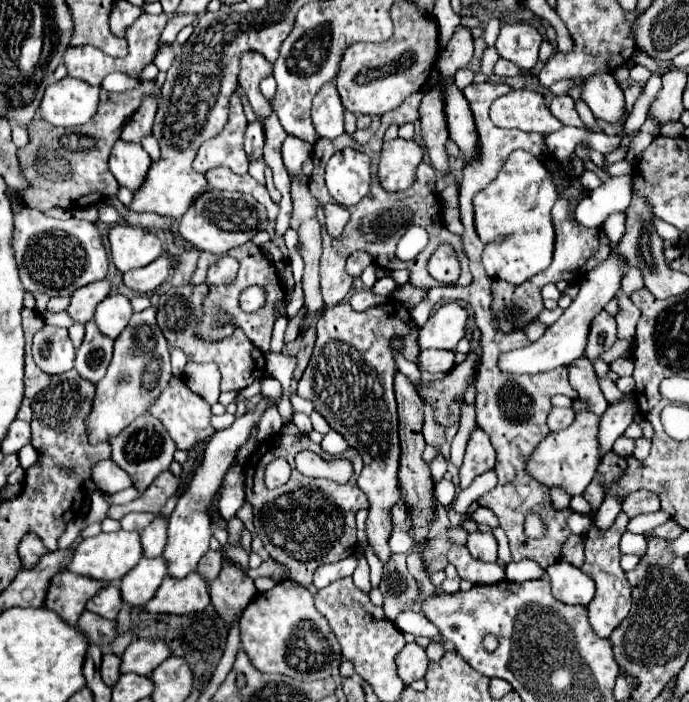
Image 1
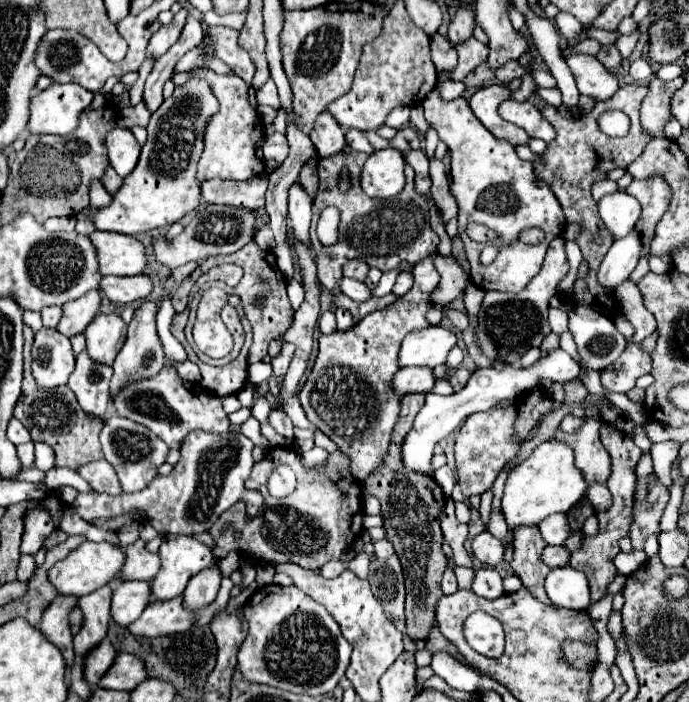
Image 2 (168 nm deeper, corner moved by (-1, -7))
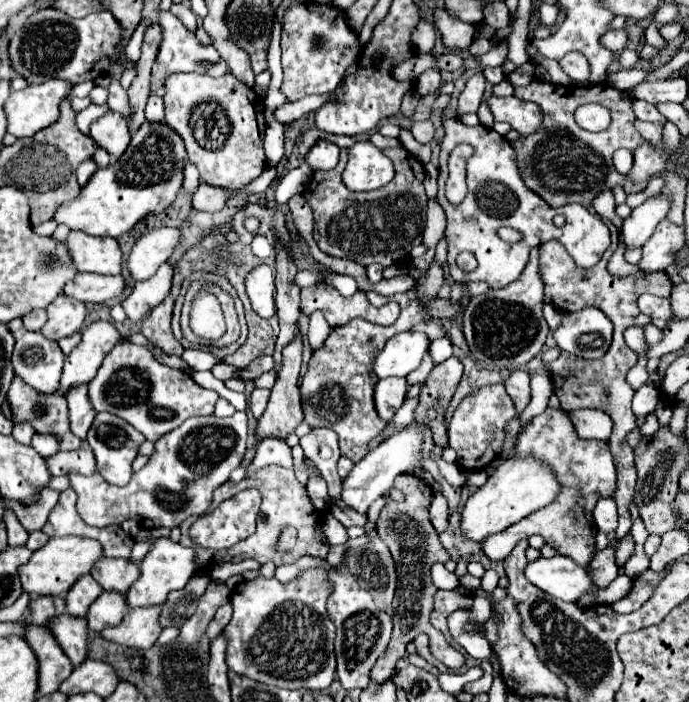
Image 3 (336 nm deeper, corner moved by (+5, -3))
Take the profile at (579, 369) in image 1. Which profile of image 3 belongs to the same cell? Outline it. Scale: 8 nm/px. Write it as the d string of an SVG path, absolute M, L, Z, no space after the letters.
M547 407L541 415L537 415L525 427L523 435L517 441L517 457L525 457L529 453L553 465L553 471L563 483L561 495L557 495L557 499L549 507L543 507L541 511L535 511L533 515L529 515L529 519L521 519L521 523L515 523L513 527L507 527L505 531L495 533L493 537L487 537L481 543L481 549L491 561L501 561L509 555L509 551L521 539L537 533L537 535L543 535L545 541L553 545L559 555L567 555L575 563L585 565L595 551L597 531L595 531L595 521L593 521L593 507L599 497L613 495L617 487L609 445L607 441L599 441L599 439L577 437L577 433L573 431L569 423L567 413Z

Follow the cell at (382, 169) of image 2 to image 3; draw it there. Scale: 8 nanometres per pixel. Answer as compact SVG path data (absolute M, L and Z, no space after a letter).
M359 141L349 149L343 183L351 191L373 191L387 185L395 175L393 163L371 141Z

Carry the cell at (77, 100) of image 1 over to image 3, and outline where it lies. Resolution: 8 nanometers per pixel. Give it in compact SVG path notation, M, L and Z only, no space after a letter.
M49 79L41 85L27 85L21 91L13 91L5 103L5 113L7 113L7 121L9 121L7 131L15 137L29 137L45 127L51 127L59 119L59 103L65 97L69 97L71 89L73 89L73 83L69 83L69 81Z

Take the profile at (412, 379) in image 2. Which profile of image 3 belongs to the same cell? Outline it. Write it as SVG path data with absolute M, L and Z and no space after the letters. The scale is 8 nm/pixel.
M387 377L381 379L375 387L375 407L377 413L389 421L393 413L405 401L405 377Z

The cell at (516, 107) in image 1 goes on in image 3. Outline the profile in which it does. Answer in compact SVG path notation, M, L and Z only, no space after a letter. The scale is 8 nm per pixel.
M489 97L489 107L495 121L507 121L521 135L533 135L541 123L543 115L535 103L521 101L517 97Z

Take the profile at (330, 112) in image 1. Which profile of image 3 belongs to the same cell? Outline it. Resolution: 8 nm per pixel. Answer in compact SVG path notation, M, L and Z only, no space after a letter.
M319 139L311 147L311 151L307 153L305 161L315 171L319 171L319 169L323 169L323 171L333 169L337 165L337 161L339 161L339 147L335 143L331 143L331 141L327 141L327 139Z

